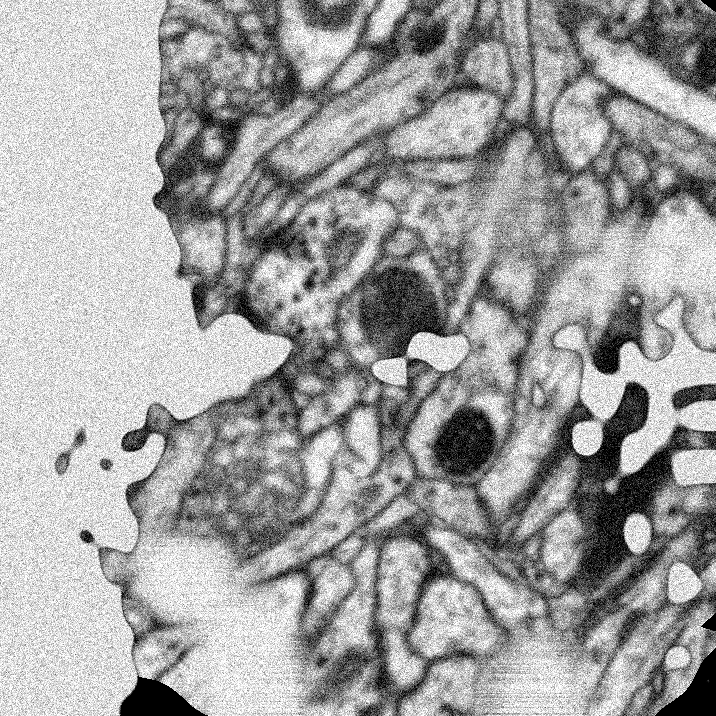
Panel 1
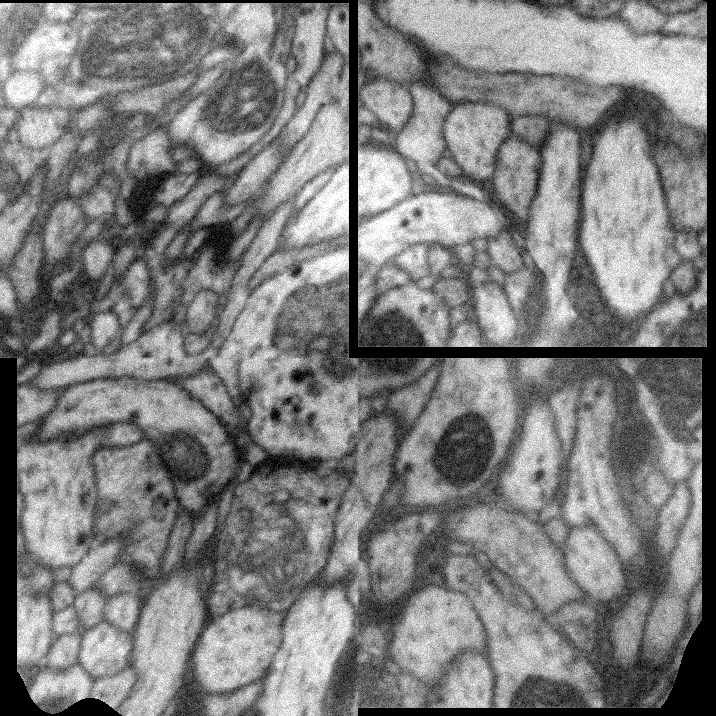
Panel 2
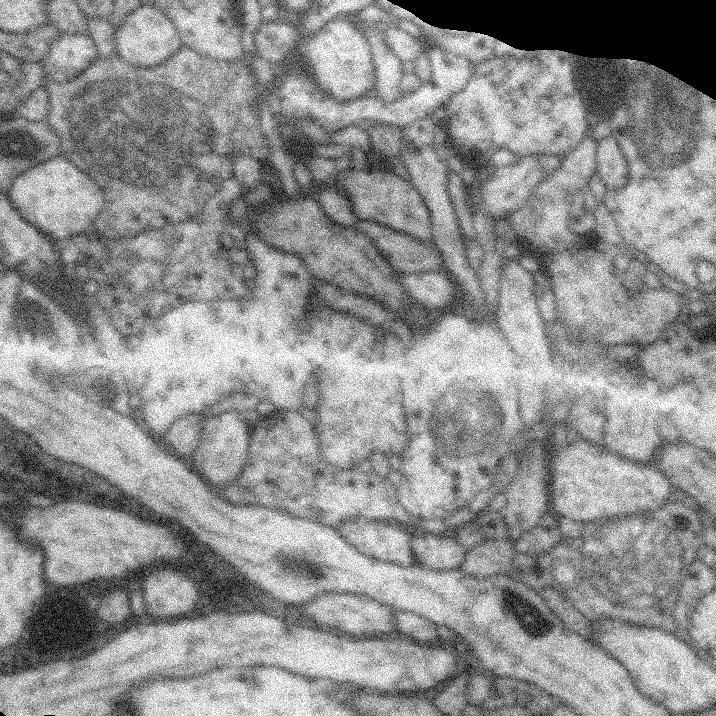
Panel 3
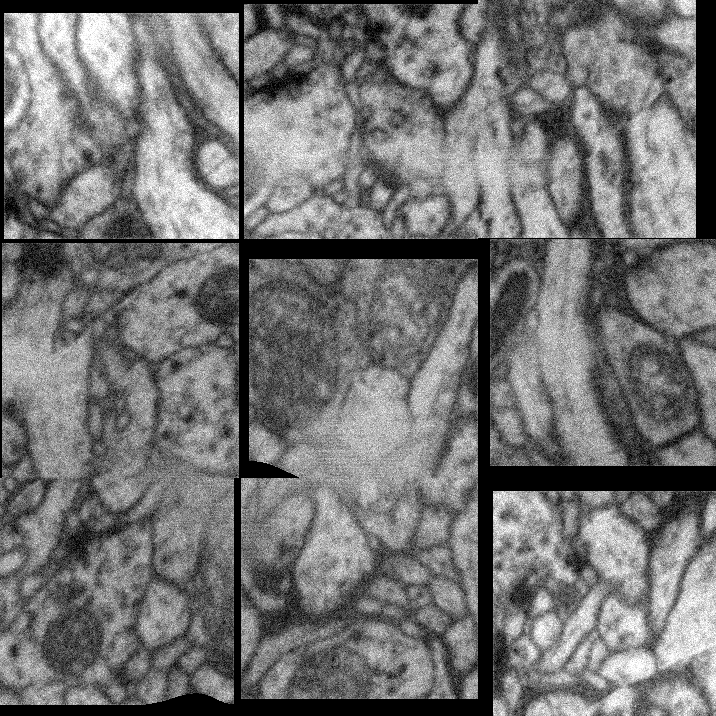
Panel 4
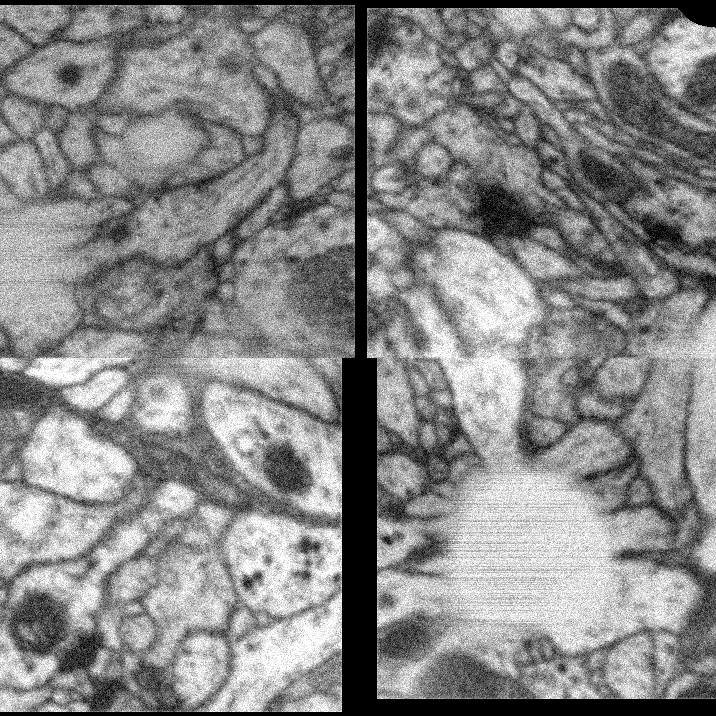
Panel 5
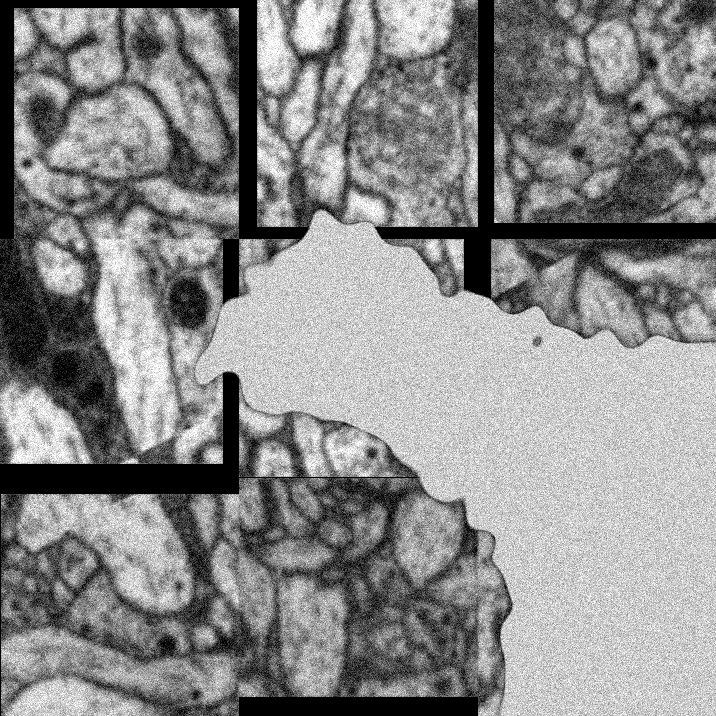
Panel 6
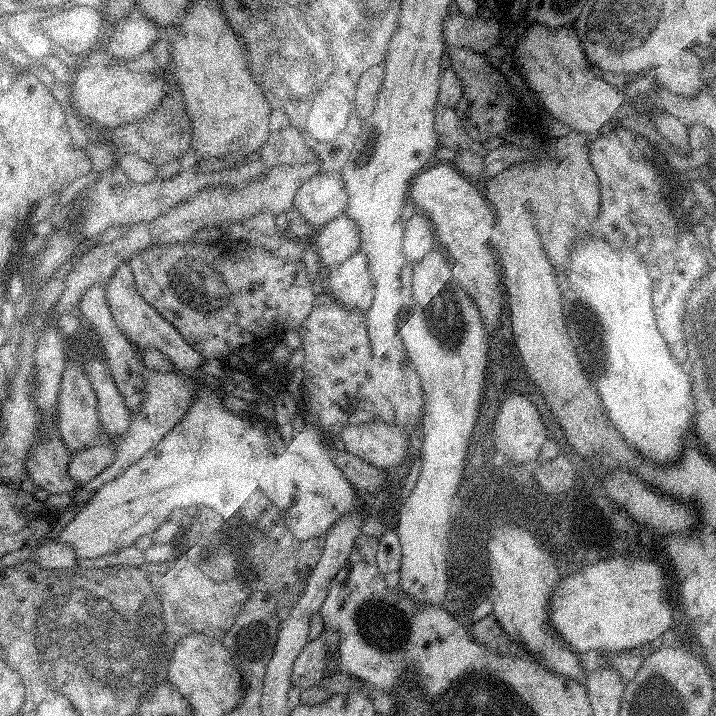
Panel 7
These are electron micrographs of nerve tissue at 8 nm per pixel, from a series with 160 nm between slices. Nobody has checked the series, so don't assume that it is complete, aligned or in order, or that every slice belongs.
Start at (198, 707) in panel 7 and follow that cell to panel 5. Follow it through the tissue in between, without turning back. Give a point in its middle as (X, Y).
(40, 317)

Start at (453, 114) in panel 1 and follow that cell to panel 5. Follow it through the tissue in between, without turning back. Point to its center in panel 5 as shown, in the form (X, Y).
(486, 291)

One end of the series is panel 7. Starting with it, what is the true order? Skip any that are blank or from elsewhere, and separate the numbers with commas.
7, 3, 4, 6, 1, 2, 5

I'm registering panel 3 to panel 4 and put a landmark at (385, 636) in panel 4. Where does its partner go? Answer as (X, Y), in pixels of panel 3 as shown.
(475, 488)

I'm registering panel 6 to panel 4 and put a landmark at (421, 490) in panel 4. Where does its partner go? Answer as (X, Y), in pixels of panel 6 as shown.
(330, 621)

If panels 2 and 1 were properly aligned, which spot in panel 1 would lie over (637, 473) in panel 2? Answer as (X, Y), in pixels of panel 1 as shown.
(648, 488)

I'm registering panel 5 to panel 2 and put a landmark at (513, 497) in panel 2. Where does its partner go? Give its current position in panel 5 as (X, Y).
(254, 548)

